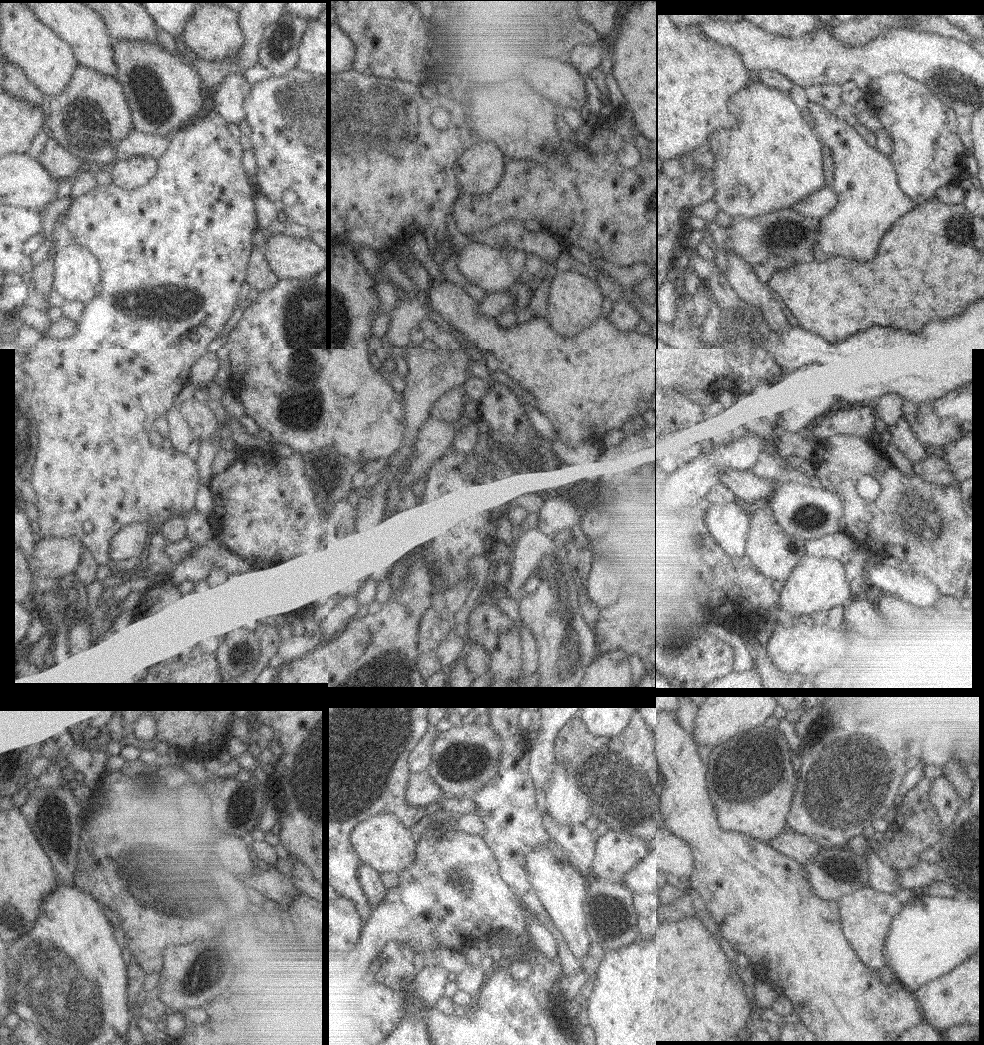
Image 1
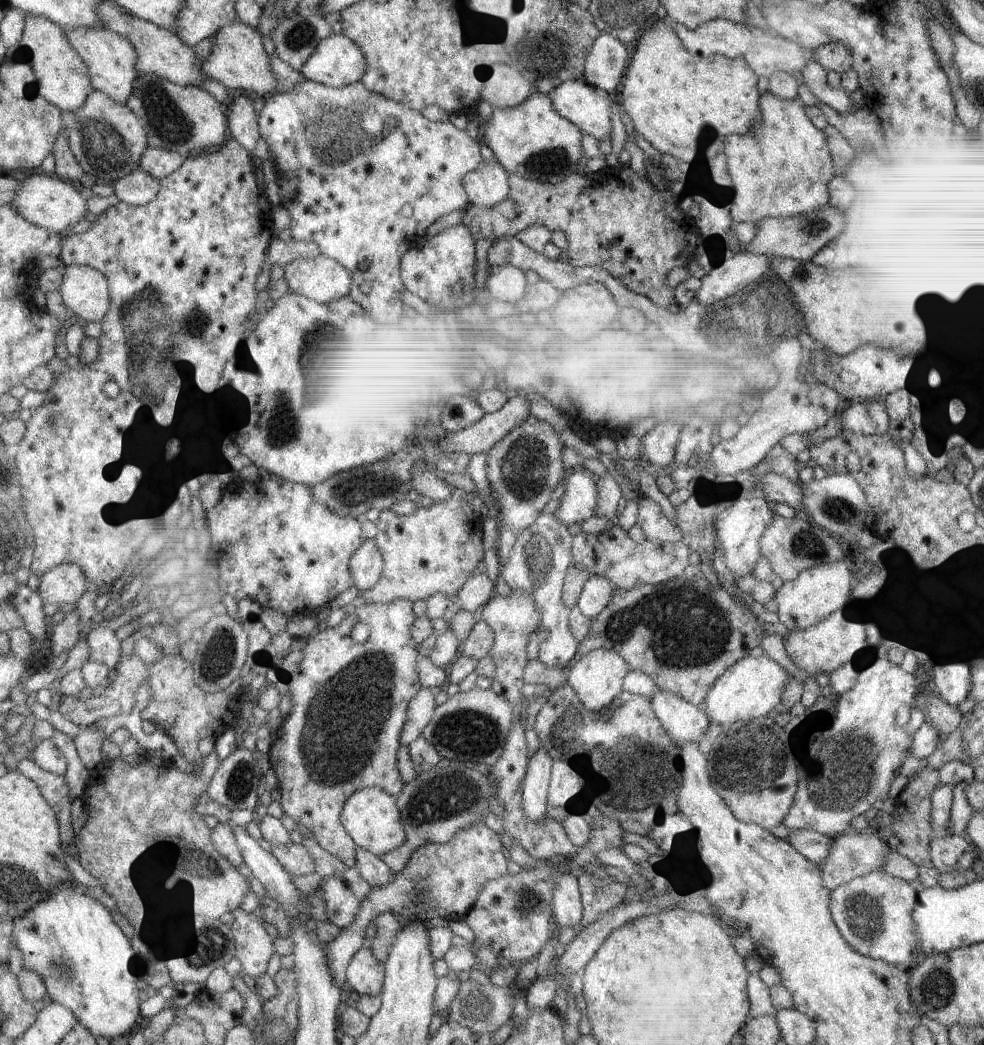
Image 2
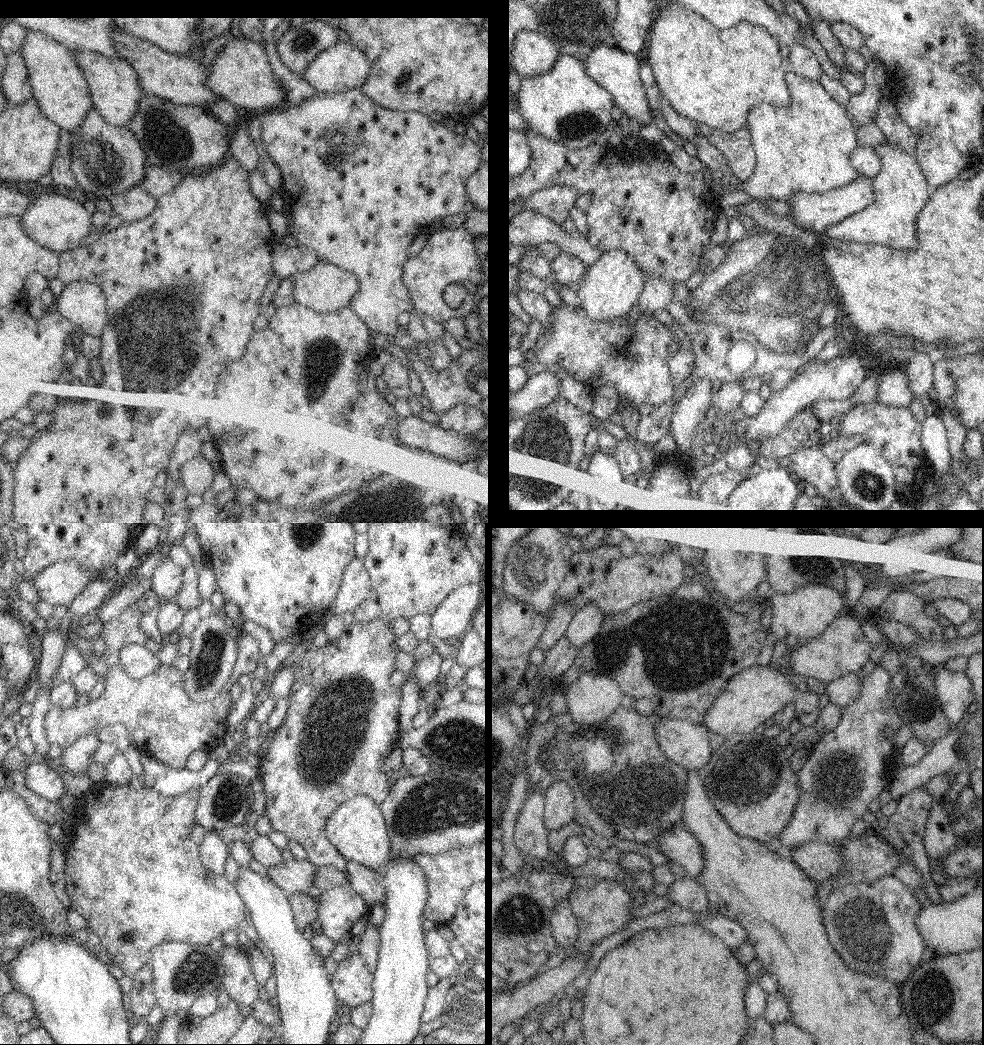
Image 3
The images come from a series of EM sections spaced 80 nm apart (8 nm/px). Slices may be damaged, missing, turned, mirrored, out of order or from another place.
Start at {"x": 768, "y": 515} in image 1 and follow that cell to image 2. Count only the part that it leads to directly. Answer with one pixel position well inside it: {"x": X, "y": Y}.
{"x": 790, "y": 545}

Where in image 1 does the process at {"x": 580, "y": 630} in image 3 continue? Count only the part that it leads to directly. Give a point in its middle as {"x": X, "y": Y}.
{"x": 605, "y": 579}

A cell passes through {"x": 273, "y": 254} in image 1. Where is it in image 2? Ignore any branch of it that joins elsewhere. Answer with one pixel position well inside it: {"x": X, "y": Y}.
{"x": 322, "y": 279}

